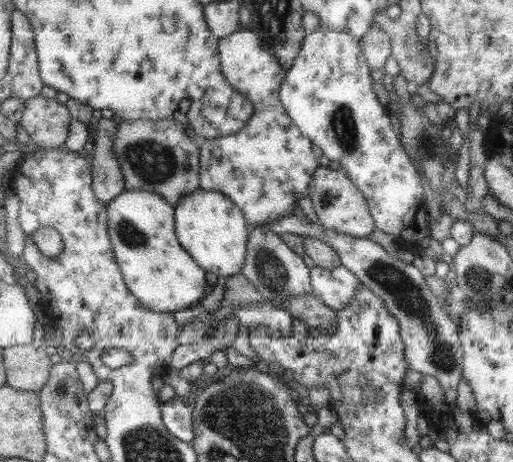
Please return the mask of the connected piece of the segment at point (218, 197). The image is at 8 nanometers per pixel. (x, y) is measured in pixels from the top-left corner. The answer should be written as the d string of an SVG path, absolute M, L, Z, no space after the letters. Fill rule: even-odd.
M195 190L185 196L176 208L176 234L180 243L207 272L229 278L242 272L248 254L251 226L244 212L221 192Z

